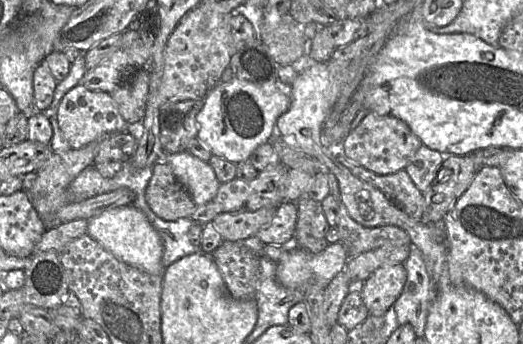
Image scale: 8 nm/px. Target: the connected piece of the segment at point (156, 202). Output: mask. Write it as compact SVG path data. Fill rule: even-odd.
M160 160L152 169L152 177L145 191L145 199L151 210L166 221L190 218L197 206L175 177L171 166Z

